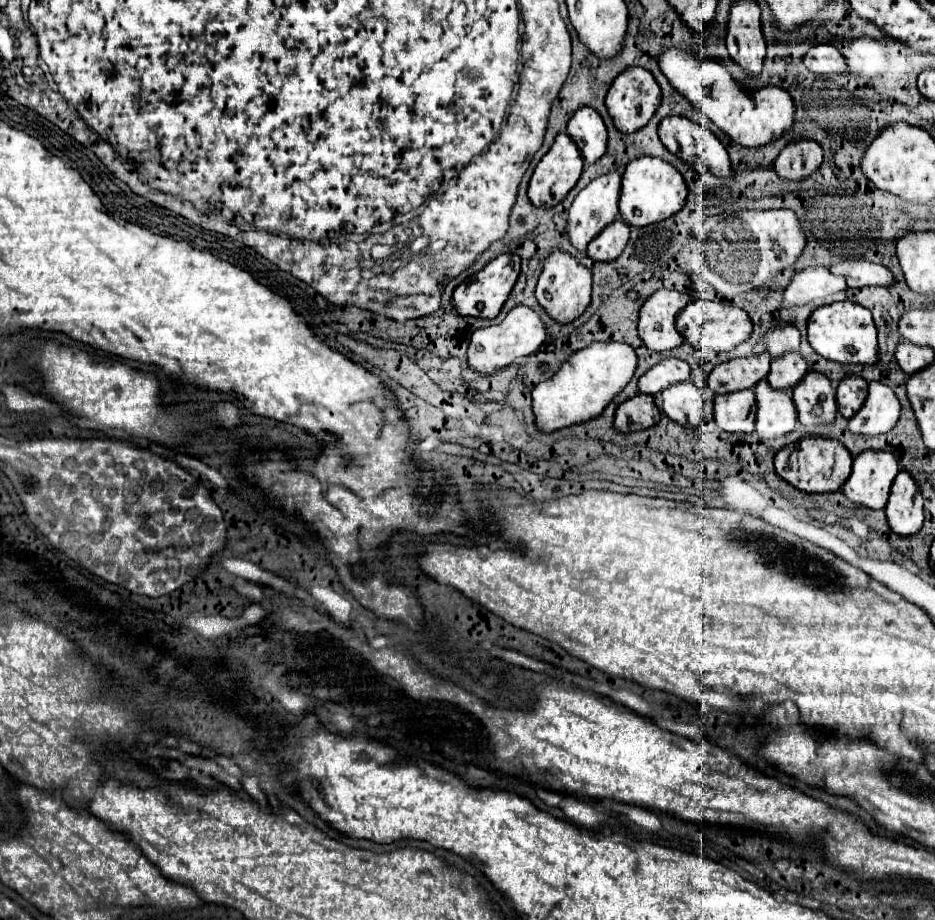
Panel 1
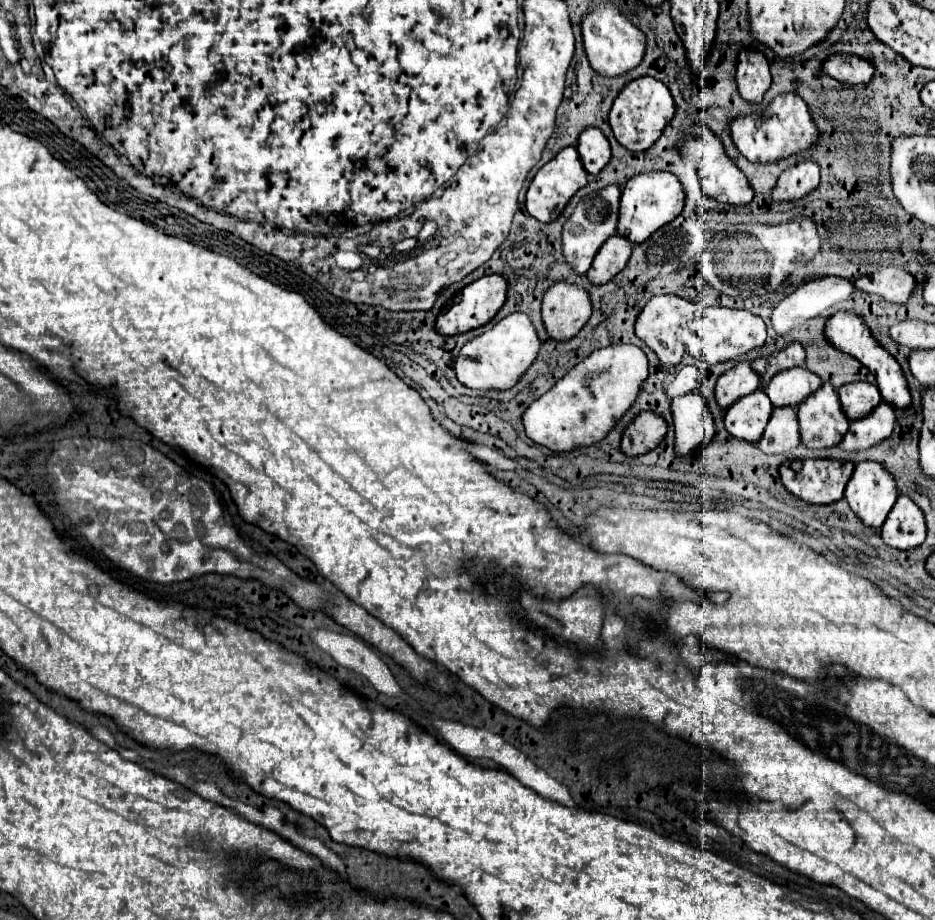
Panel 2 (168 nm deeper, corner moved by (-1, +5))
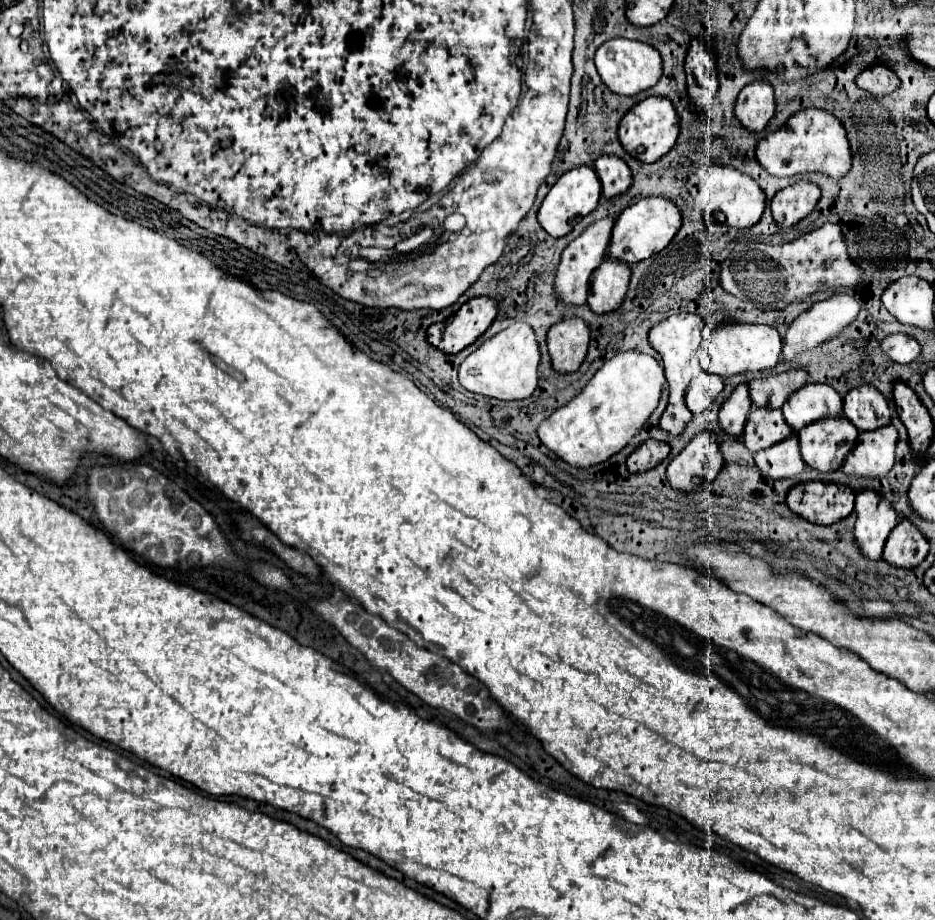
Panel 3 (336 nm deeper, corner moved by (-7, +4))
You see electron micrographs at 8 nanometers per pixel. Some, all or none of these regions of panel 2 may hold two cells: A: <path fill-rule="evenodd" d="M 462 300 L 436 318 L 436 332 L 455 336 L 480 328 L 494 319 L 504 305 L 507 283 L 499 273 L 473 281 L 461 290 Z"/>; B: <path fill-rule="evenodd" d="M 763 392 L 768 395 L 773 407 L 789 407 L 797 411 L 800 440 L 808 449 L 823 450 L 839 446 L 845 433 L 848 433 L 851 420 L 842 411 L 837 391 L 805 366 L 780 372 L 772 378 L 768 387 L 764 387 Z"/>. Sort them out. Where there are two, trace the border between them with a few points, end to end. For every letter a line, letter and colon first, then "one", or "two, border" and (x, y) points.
A: one
B: two, border (823, 383), (809, 396), (795, 409)

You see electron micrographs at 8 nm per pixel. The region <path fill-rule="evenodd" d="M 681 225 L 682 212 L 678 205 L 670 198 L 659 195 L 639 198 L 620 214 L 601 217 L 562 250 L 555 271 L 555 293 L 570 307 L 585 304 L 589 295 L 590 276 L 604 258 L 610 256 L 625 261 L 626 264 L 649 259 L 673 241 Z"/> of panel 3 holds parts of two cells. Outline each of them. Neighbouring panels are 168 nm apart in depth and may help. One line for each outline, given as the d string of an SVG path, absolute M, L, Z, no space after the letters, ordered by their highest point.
M659 195L639 198L616 216L607 256L625 261L626 264L649 259L665 249L682 225L682 212L678 205L670 198Z
M613 214L594 221L594 224L586 227L579 237L574 238L562 250L561 260L558 264L558 269L555 271L554 289L558 298L565 301L568 306L583 305L587 302L590 276L598 265L602 264L602 260L607 257L616 218L617 216Z

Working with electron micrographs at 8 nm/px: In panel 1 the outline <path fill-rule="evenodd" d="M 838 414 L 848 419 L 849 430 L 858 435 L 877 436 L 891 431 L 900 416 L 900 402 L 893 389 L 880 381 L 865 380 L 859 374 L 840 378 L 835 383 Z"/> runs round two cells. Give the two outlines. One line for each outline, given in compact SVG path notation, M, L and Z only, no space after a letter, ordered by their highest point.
M852 374L840 378L835 383L838 414L844 419L851 419L863 403L868 393L868 380L859 374Z
M868 381L868 393L861 409L848 420L849 430L858 435L877 436L891 431L900 416L900 402L885 383Z

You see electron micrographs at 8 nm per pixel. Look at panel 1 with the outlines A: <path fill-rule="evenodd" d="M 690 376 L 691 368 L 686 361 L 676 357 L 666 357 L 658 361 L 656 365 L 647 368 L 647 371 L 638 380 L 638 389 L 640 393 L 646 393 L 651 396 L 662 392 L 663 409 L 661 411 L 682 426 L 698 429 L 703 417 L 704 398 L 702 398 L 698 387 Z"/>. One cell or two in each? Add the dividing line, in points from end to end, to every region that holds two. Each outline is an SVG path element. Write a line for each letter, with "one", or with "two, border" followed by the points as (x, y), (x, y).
A: two, border (689, 378), (674, 382), (662, 392)

